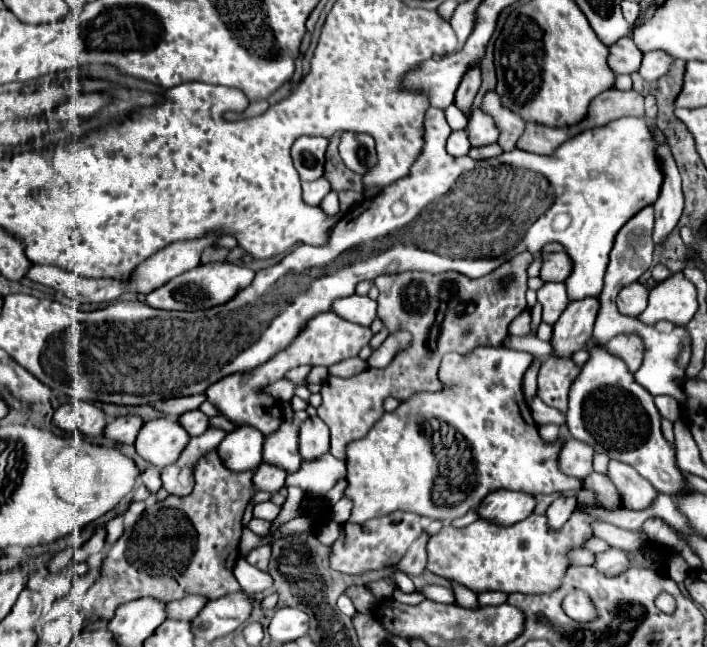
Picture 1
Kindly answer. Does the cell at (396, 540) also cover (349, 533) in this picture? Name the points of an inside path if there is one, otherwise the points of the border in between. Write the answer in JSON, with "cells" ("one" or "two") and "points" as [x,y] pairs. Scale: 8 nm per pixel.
{"cells":"one","points":[[356,543]]}

